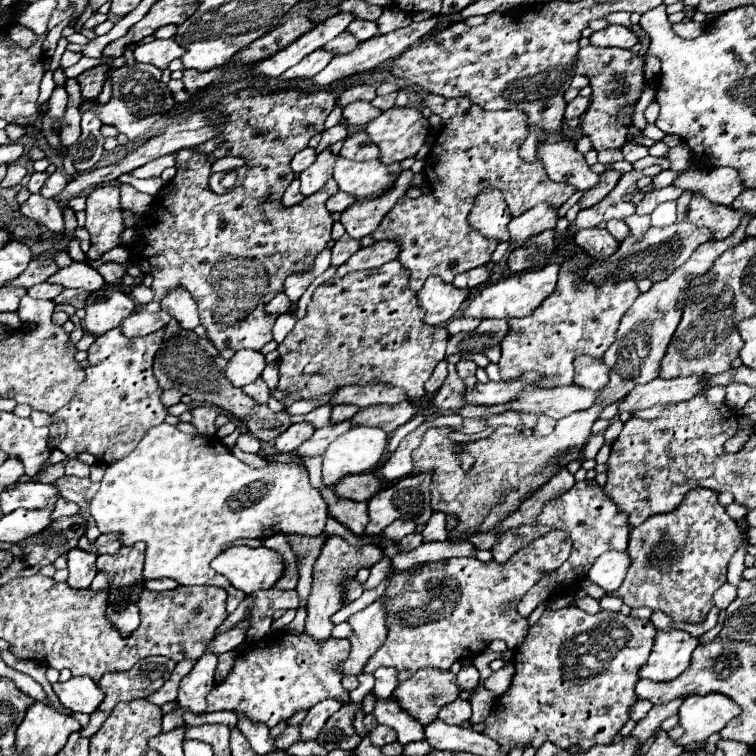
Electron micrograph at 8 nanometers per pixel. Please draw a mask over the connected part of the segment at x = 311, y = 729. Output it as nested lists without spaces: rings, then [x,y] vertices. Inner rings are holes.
[[[332,698],[316,704],[314,708],[308,710],[308,716],[304,718],[304,722],[300,724],[300,738],[298,740],[316,740],[322,726],[326,724],[326,720],[340,708],[340,704]]]

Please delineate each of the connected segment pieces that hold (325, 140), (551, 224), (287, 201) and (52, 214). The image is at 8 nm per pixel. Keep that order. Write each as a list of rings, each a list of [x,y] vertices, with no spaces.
[[[336,124],[336,126],[332,126],[332,128],[328,128],[328,130],[324,130],[324,132],[322,132],[322,140],[320,140],[320,144],[318,144],[318,148],[316,148],[316,150],[324,150],[324,148],[332,146],[334,142],[344,140],[346,136],[348,136],[346,126],[344,126],[344,124]]]
[[[538,204],[532,210],[524,212],[524,216],[512,218],[512,222],[508,224],[508,230],[512,234],[512,248],[522,246],[528,238],[544,232],[546,228],[556,228],[558,222],[558,208],[554,208],[552,204]]]
[[[294,178],[292,184],[286,188],[286,194],[284,194],[284,198],[282,198],[282,204],[284,204],[284,206],[294,206],[294,204],[298,204],[298,202],[302,202],[302,200],[304,200],[304,196],[300,194],[300,180]]]
[[[32,194],[20,206],[20,212],[38,224],[44,224],[48,230],[56,230],[56,232],[64,230],[62,210],[60,210],[60,204],[56,200],[48,200],[48,198],[42,198],[40,194]]]

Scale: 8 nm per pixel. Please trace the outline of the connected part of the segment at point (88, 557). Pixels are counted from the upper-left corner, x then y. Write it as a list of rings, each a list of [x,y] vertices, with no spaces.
[[[74,548],[66,554],[68,558],[68,584],[72,588],[88,588],[96,576],[96,552],[84,552],[80,548]]]

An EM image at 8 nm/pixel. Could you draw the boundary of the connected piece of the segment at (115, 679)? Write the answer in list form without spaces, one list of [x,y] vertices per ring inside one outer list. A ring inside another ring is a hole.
[[[150,656],[150,658],[142,658],[140,662],[136,662],[130,670],[124,670],[124,672],[106,672],[106,674],[100,678],[100,686],[104,688],[106,698],[104,698],[104,702],[100,704],[100,708],[90,714],[90,724],[88,724],[88,728],[82,728],[80,734],[86,736],[86,738],[94,736],[94,734],[100,730],[100,726],[104,724],[104,720],[108,718],[108,714],[112,712],[112,708],[114,708],[120,700],[122,700],[122,702],[130,702],[130,700],[148,696],[150,692],[156,692],[156,690],[168,680],[168,676],[172,674],[172,670],[174,670],[174,662],[172,662],[170,658]]]

